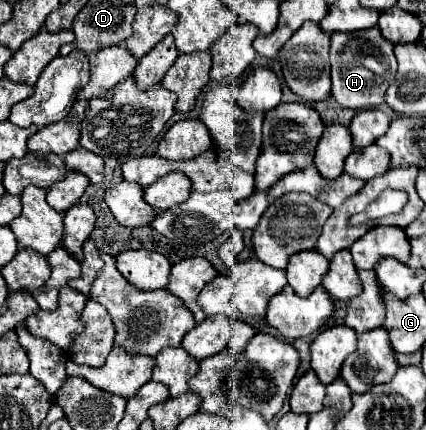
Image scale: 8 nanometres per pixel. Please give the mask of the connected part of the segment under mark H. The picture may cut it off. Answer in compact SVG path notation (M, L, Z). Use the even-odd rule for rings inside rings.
M377 27L357 33L333 33L331 35L331 81L333 97L341 107L349 109L373 109L385 103L385 91L395 81L397 61L393 55L393 43L385 41Z

